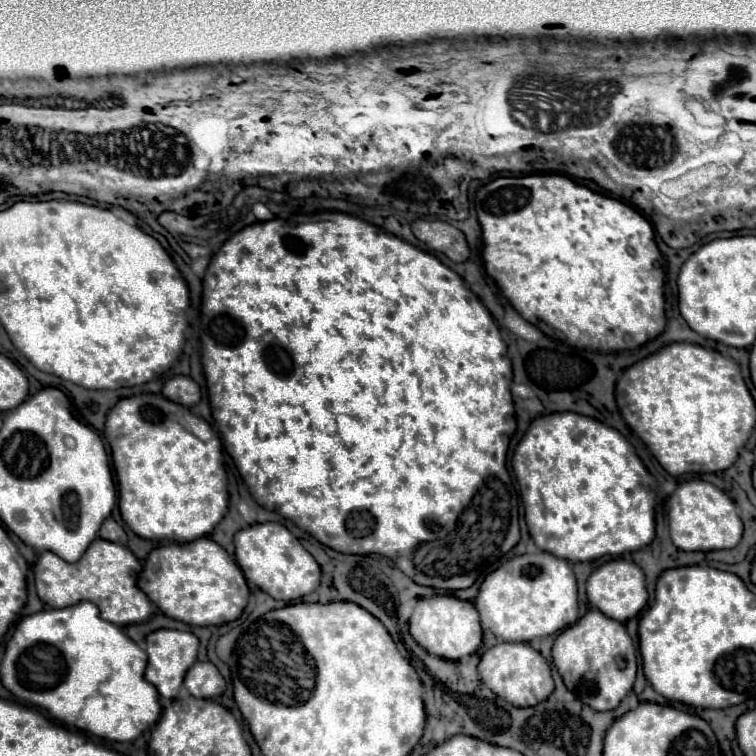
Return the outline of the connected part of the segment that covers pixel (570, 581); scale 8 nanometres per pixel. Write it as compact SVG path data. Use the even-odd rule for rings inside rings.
M536 552L536 554L524 554L514 556L506 564L502 564L498 570L486 576L486 580L480 586L480 592L474 600L474 606L478 608L480 622L484 630L490 630L498 640L504 642L532 642L534 638L550 636L558 630L564 630L566 626L574 624L578 618L578 596L576 596L576 578L570 568L570 564L562 558L556 558L548 552Z

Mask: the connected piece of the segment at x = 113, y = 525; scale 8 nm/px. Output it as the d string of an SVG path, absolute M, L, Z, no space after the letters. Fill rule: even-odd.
M108 518L102 528L100 528L100 538L104 540L110 540L110 542L116 542L116 544L126 544L126 532L124 528L114 520L114 518Z

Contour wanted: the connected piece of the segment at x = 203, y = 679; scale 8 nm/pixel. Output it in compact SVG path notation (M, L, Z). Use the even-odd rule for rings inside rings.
M196 662L186 674L184 686L196 698L214 698L224 692L226 682L212 662Z

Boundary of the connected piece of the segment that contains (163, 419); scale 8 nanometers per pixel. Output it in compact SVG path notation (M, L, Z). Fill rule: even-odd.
M160 394L122 398L106 416L106 440L112 448L112 462L118 478L118 506L122 520L132 532L146 540L168 540L188 544L210 536L228 510L226 472L222 466L222 442L212 426L180 404L170 404Z

